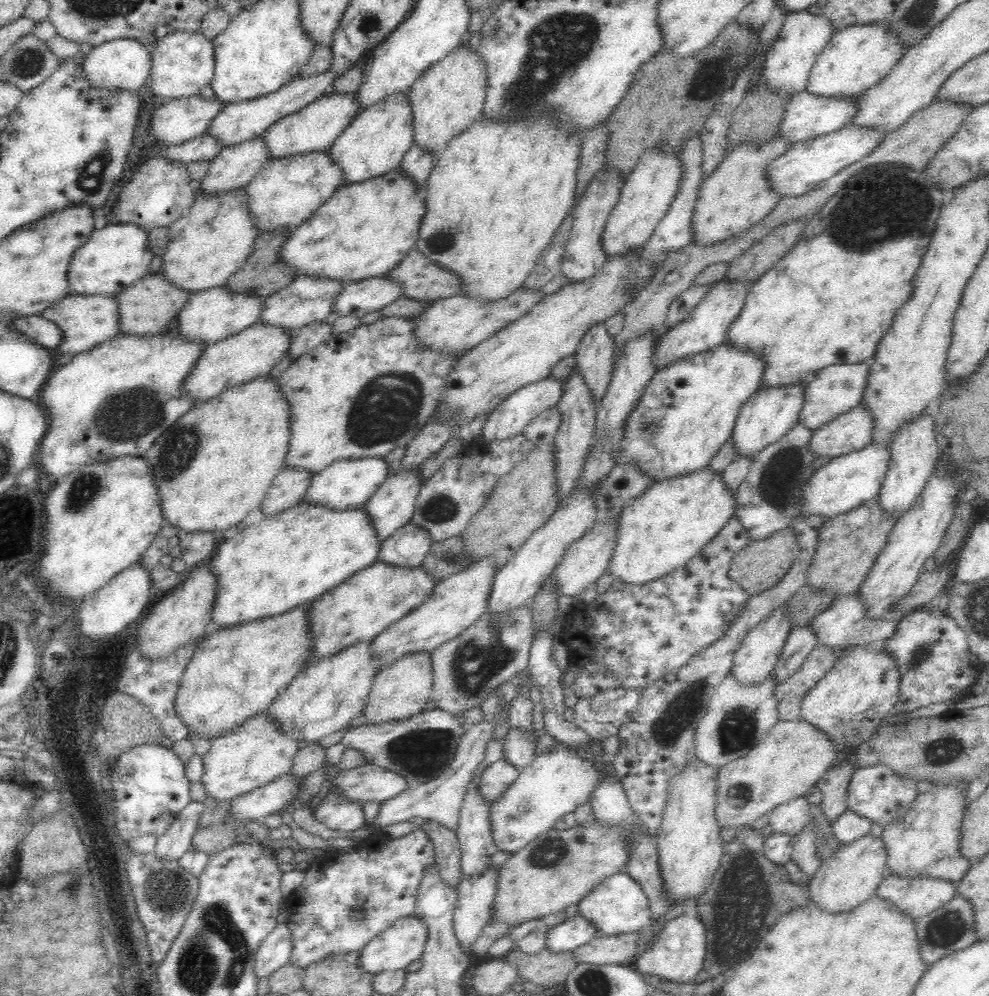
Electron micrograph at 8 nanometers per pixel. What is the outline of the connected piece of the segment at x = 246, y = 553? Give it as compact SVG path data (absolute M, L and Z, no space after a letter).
M298 502L282 512L266 515L260 523L247 525L227 541L220 542L211 560L214 576L220 579L220 593L211 620L220 627L253 621L274 613L286 612L296 605L314 601L324 592L342 584L355 572L378 561L382 541L372 517L363 506L336 509L324 504Z

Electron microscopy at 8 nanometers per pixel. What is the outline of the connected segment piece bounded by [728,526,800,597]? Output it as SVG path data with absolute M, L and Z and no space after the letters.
M788 526L782 531L774 532L762 541L750 541L748 546L731 560L728 576L735 580L750 597L756 596L772 588L784 578L799 550L800 547L793 535L792 526Z

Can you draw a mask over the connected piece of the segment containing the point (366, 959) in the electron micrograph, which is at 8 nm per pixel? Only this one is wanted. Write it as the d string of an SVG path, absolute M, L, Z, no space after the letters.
M416 911L400 917L392 926L385 928L362 949L360 963L364 969L376 974L383 970L404 969L414 960L420 960L428 942L428 923L416 915Z

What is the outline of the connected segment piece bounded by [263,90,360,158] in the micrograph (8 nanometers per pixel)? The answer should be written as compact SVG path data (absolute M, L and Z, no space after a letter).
M356 90L354 91L332 91L324 93L291 115L284 116L276 124L272 124L268 130L263 133L272 158L293 155L296 153L305 153L319 151L329 148L333 142L340 136L340 133L354 120L355 115L360 110L360 101Z

